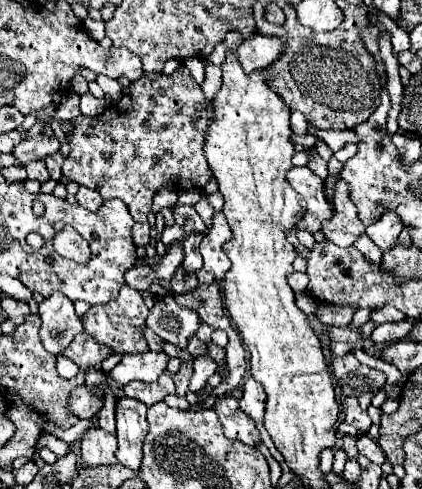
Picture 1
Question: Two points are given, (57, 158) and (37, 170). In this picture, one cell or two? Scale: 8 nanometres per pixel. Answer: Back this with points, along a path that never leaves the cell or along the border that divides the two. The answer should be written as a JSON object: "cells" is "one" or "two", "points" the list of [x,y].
{"cells":"two","points":[[44,160],[51,178]]}

